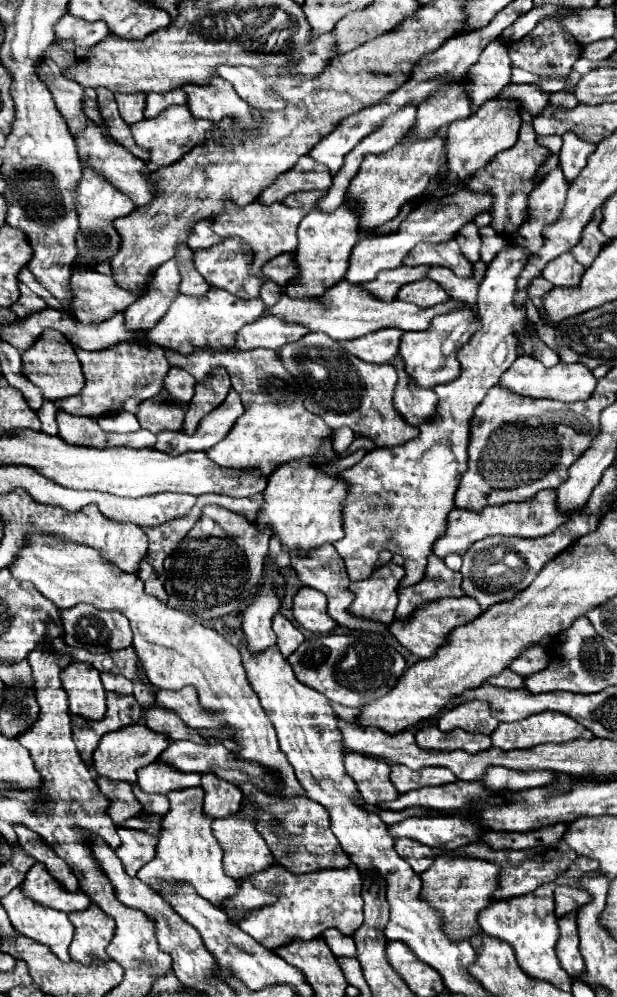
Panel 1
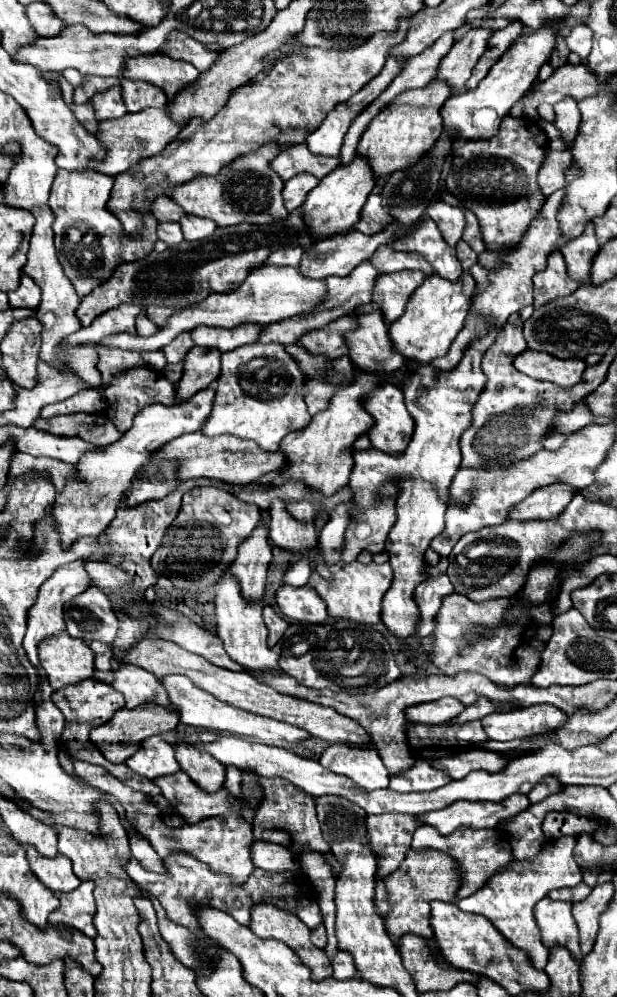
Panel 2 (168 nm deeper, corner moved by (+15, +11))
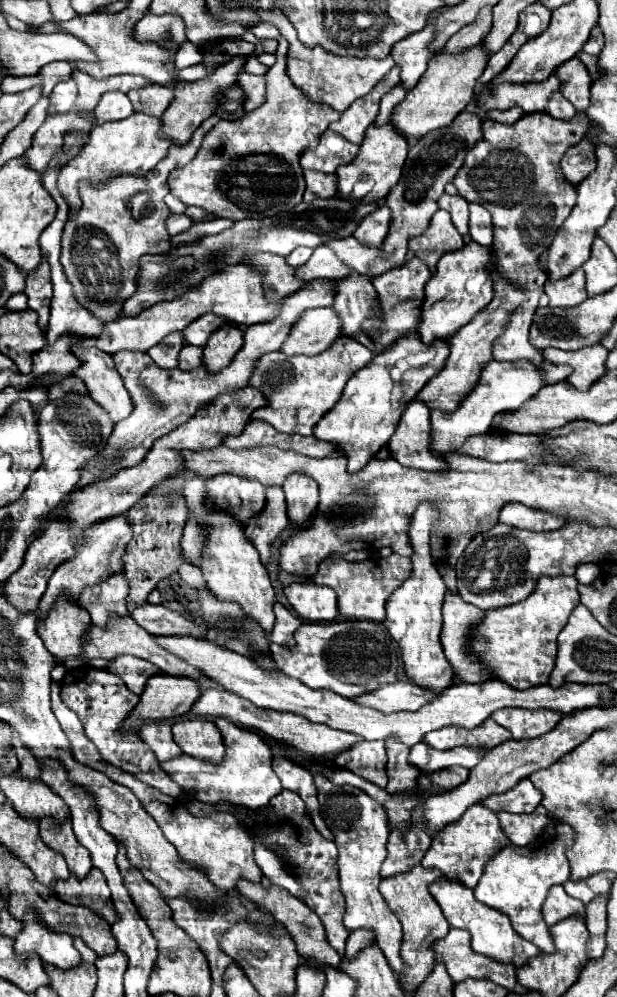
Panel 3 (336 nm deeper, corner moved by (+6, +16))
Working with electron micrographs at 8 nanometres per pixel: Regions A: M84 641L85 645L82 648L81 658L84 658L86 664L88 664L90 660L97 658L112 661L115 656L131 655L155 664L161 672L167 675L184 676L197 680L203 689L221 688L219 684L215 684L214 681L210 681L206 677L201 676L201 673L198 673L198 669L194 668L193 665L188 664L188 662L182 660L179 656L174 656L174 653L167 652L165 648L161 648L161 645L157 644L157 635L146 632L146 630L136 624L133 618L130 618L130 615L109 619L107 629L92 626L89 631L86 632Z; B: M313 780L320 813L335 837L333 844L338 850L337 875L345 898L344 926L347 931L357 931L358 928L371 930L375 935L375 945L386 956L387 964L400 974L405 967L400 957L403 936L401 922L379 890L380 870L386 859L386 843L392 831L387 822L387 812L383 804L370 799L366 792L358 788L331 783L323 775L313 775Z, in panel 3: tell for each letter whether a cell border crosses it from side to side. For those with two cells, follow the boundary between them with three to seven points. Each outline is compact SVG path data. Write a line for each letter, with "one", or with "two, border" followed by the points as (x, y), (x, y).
A: one
B: one

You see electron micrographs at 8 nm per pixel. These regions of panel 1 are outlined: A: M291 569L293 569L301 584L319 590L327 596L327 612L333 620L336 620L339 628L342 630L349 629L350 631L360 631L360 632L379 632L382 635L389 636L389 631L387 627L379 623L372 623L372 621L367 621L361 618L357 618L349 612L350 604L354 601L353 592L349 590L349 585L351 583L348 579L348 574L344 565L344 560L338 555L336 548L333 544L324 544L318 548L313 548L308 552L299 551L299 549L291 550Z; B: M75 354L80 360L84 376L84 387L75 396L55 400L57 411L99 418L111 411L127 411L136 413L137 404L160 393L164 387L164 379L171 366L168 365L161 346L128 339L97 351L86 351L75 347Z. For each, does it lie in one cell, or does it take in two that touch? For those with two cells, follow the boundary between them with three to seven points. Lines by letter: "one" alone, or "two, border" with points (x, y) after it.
A: one
B: one

